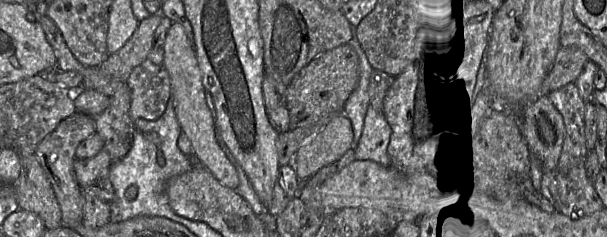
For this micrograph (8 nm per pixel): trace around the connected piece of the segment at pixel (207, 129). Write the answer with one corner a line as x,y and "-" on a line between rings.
172,23
164,42
163,66
171,80
171,97
182,133
190,140
196,160
223,186
236,191
239,176
216,140
216,123
207,105
201,70
191,40
180,23

